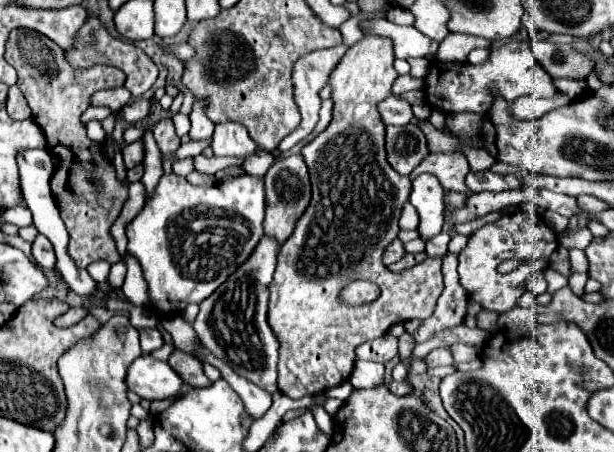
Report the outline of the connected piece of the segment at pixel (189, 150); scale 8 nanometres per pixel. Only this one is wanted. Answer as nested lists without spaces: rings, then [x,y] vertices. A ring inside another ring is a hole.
[[[208,138],[208,142],[190,142],[190,144],[182,144],[182,148],[178,148],[174,154],[170,154],[172,158],[178,158],[178,160],[182,160],[182,158],[186,158],[186,156],[196,156],[196,154],[200,154],[204,148],[208,148],[212,142],[210,142],[212,138]]]

